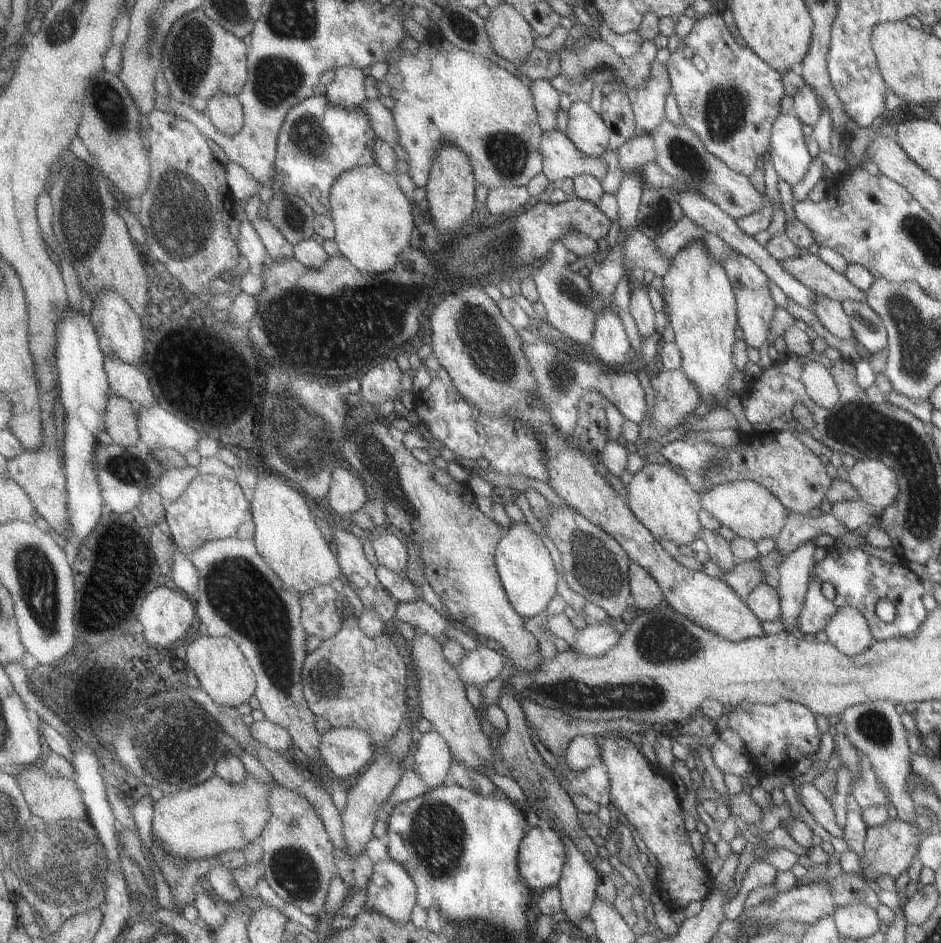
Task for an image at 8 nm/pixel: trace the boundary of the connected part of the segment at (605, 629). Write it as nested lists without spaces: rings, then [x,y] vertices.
[[[610,619],[600,623],[589,621],[585,628],[577,629],[571,649],[588,657],[599,656],[611,648],[619,637],[620,633]]]

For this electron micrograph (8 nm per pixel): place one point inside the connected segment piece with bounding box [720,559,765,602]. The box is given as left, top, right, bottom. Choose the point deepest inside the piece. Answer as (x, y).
(744, 576)

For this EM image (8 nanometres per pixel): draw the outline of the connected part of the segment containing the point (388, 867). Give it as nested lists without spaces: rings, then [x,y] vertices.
[[[385,859],[374,865],[374,873],[366,886],[366,901],[362,909],[375,911],[398,923],[408,923],[411,920],[411,912],[418,904],[418,888],[409,872],[393,859]]]

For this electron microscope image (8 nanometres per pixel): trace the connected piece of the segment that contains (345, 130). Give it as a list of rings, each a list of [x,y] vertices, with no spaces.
[[[313,95],[295,105],[286,116],[278,138],[278,151],[276,156],[276,170],[284,176],[283,185],[285,193],[294,194],[304,198],[316,214],[331,216],[330,194],[333,184],[348,170],[361,165],[375,165],[376,157],[374,146],[379,138],[373,128],[367,111],[362,106],[348,109],[333,104],[329,97]]]

